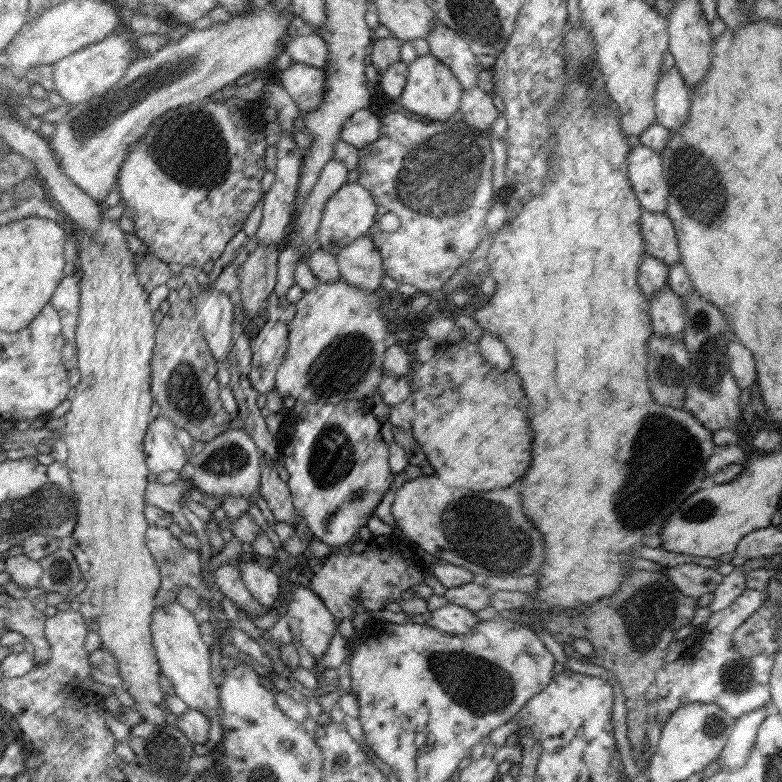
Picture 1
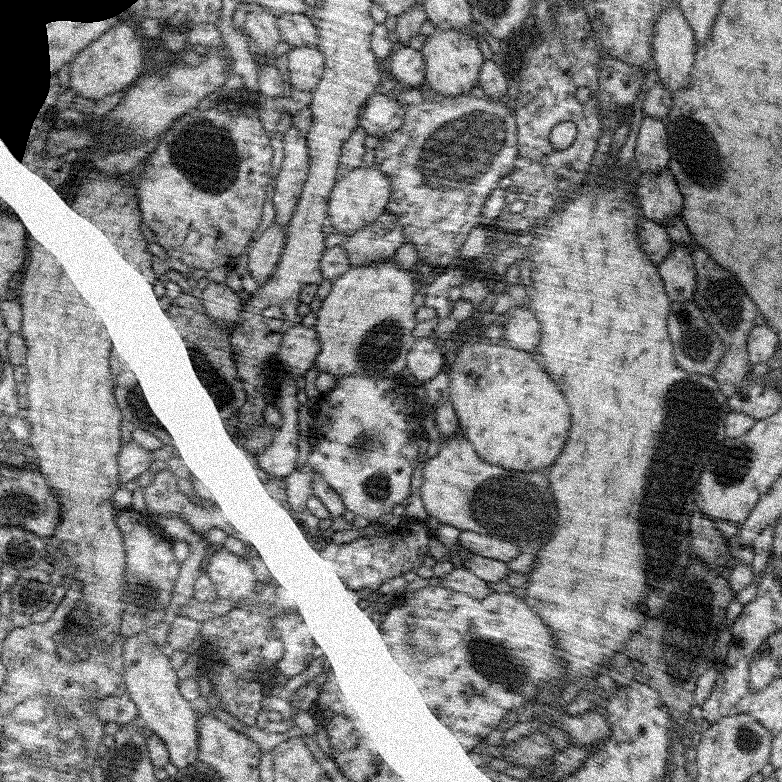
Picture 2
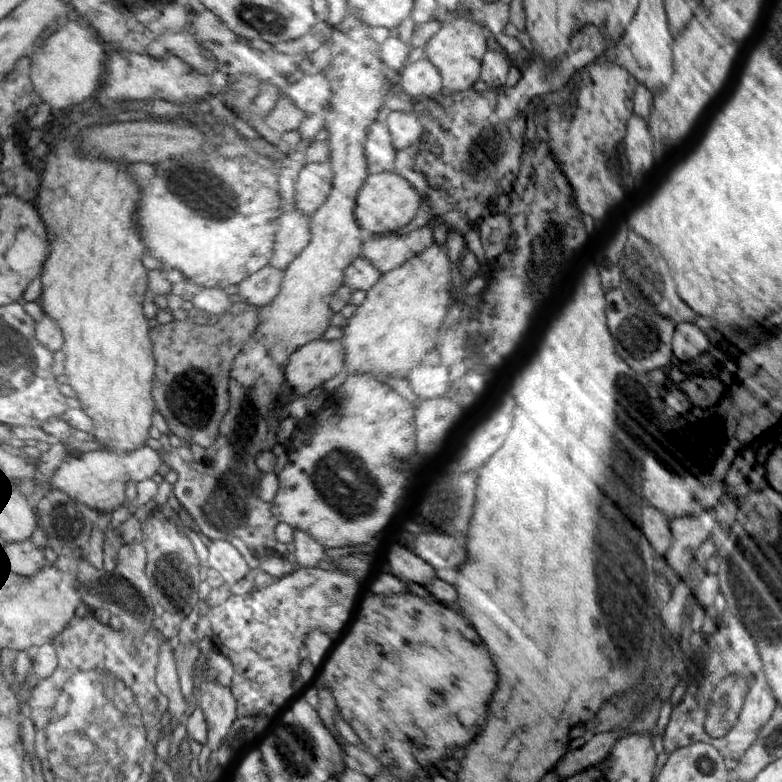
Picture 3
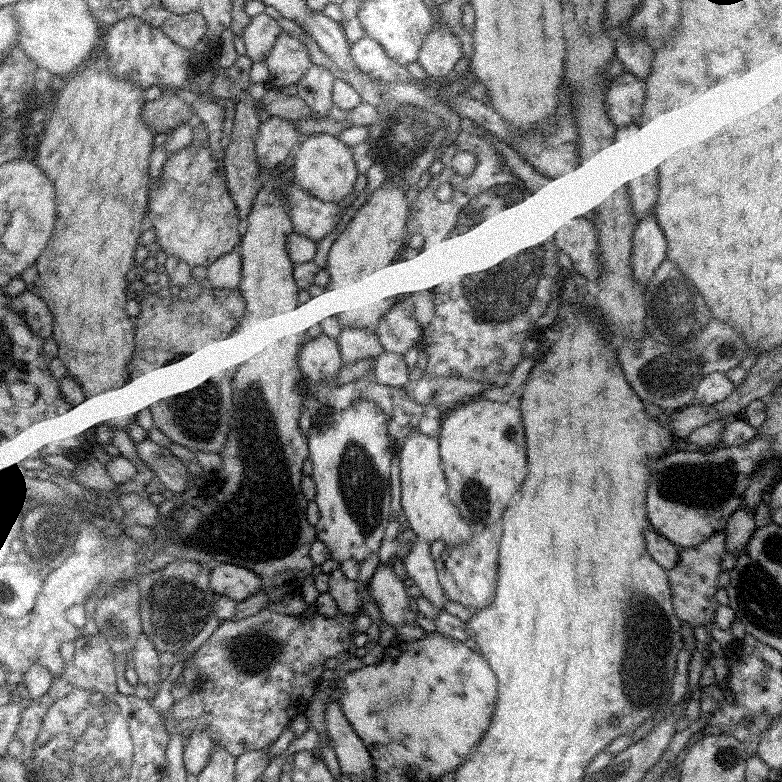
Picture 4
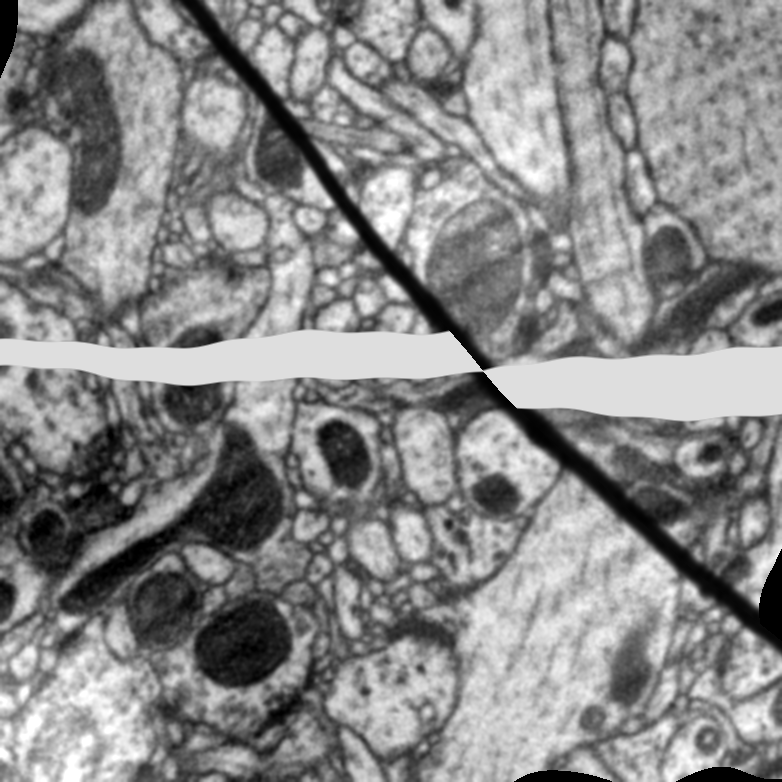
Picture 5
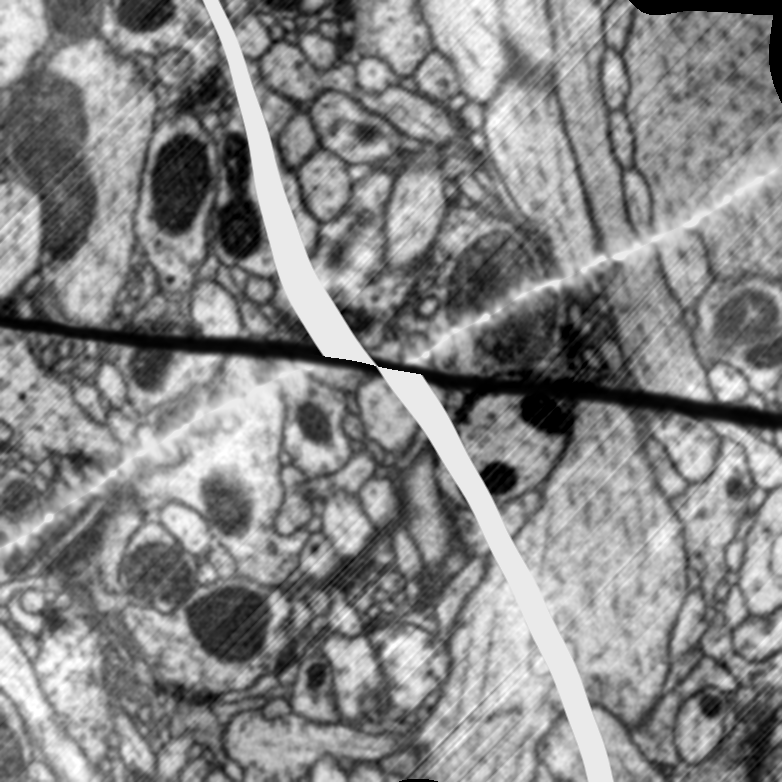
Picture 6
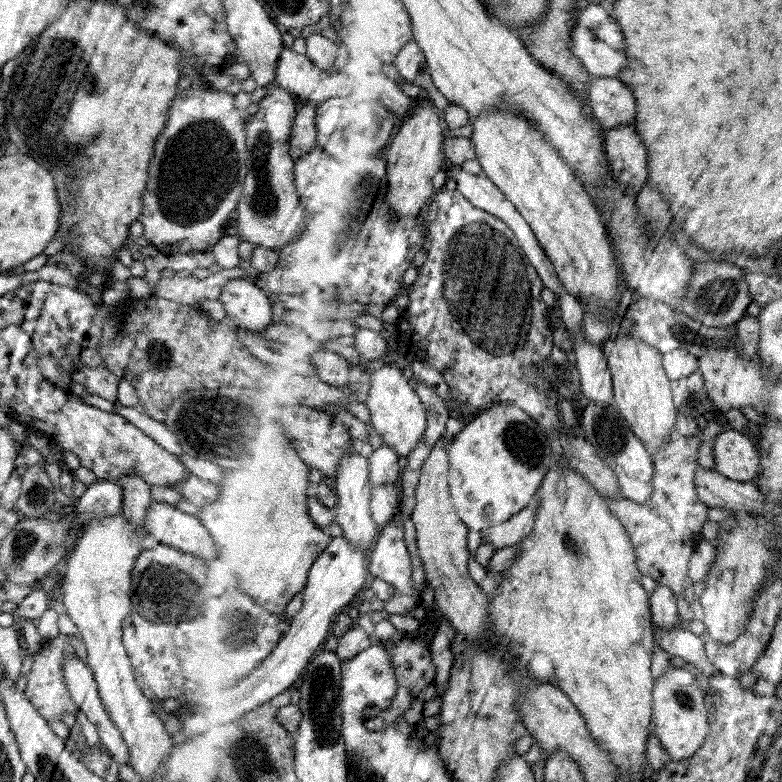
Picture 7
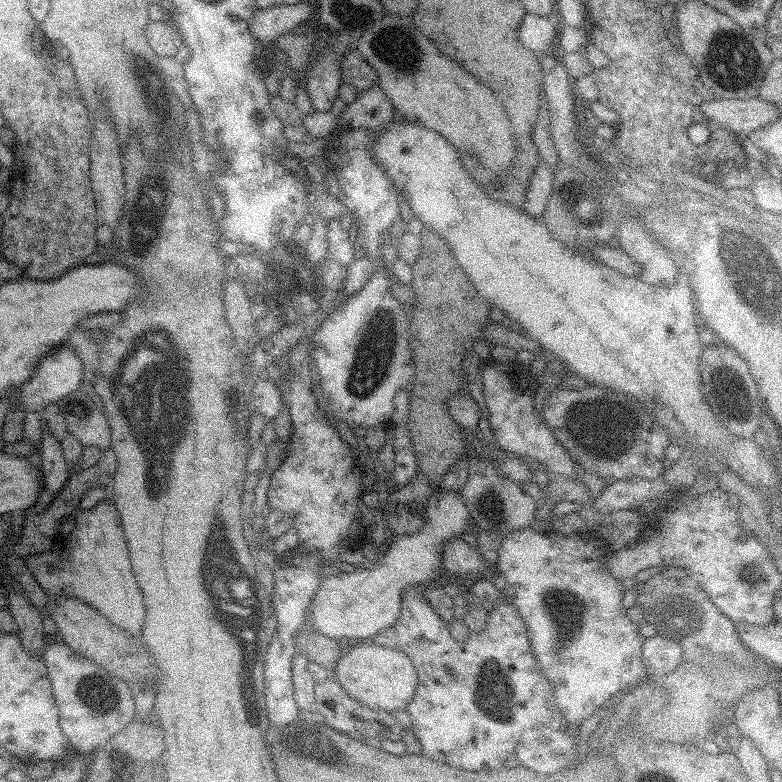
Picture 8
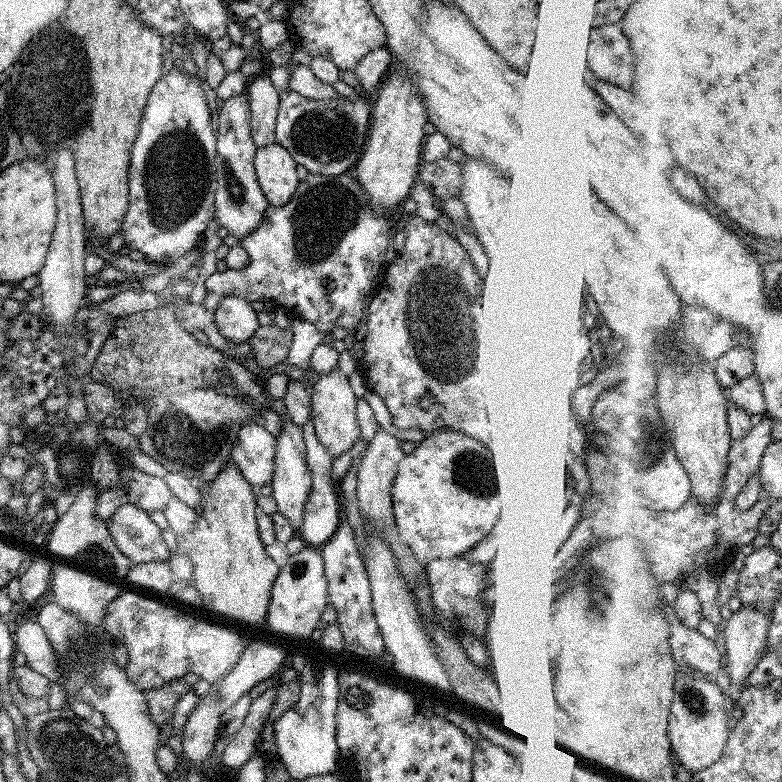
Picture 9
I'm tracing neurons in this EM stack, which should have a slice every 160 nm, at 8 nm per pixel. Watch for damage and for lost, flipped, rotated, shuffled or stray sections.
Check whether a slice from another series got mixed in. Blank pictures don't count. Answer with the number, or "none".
8

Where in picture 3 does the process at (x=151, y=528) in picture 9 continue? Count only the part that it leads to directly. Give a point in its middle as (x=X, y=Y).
(x=222, y=555)

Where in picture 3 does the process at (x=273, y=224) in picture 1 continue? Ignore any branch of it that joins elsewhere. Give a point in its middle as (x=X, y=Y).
(x=314, y=184)

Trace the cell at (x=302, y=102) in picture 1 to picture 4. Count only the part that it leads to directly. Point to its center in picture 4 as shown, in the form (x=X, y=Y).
(x=259, y=36)

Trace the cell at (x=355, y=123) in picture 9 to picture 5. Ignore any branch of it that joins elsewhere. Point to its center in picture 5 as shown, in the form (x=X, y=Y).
(x=328, y=106)

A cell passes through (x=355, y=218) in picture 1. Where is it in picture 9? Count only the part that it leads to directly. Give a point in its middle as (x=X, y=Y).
(x=277, y=174)

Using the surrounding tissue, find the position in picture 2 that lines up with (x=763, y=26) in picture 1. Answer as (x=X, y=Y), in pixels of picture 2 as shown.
(x=775, y=9)

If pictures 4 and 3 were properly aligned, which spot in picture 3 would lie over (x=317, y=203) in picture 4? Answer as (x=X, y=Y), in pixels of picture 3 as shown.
(x=374, y=228)

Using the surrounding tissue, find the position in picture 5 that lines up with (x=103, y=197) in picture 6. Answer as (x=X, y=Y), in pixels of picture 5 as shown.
(x=132, y=139)

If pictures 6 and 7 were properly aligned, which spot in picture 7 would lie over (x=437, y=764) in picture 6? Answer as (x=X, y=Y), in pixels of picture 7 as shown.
(x=433, y=764)

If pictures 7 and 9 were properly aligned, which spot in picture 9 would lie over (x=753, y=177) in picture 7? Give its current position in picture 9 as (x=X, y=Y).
(x=780, y=174)

